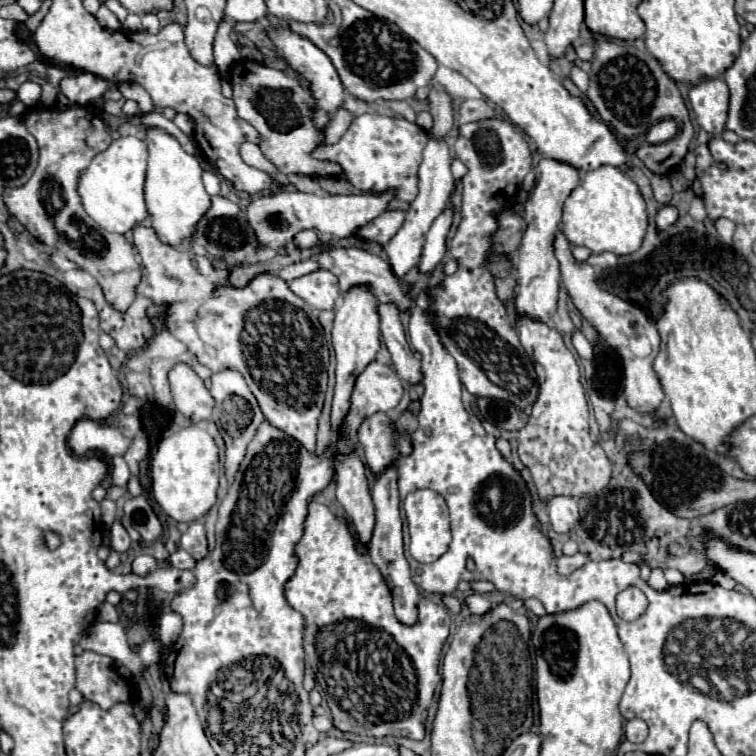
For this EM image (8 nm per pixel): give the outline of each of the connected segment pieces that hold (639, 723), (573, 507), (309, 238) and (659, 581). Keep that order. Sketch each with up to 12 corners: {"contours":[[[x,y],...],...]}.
{"contours":[[[639,718],[625,724],[629,742],[643,742],[649,728]],[[577,498],[547,502],[553,532],[571,532],[579,522]],[[301,230],[291,244],[299,250],[323,246],[315,230]],[[651,568],[649,586],[655,590],[669,588],[663,568]]]}

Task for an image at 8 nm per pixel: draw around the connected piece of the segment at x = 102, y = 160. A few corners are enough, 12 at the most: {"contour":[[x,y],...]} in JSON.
{"contour":[[121,136],[79,176],[85,212],[133,245],[147,146]]}

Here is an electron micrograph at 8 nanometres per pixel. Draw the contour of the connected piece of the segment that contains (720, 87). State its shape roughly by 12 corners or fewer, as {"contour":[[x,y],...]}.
{"contour":[[721,78],[689,86],[697,122],[721,136],[729,88]]}

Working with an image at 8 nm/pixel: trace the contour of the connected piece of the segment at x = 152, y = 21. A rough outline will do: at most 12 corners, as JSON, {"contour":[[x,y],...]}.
{"contour":[[151,12],[143,14],[143,30],[157,34],[159,18]]}

